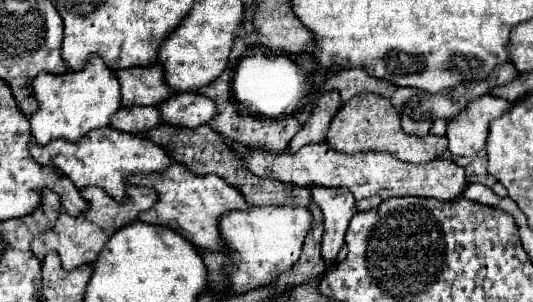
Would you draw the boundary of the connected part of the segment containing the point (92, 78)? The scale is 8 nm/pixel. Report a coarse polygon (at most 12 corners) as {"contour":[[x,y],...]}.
{"contour":[[99,55],[81,71],[39,73],[39,145],[77,143],[121,109],[119,79]]}

